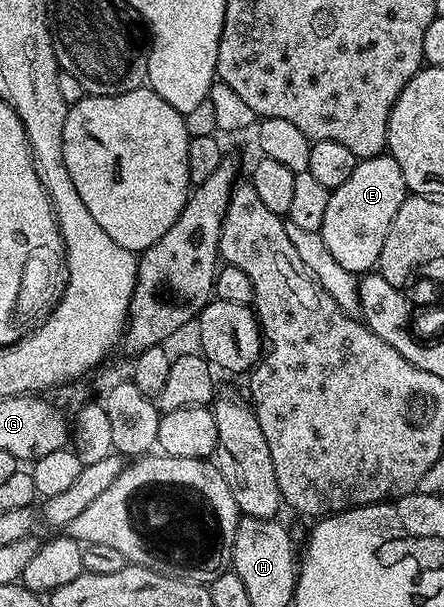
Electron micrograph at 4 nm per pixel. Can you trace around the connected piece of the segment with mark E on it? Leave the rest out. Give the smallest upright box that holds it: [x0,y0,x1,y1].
[320,152,408,276]

